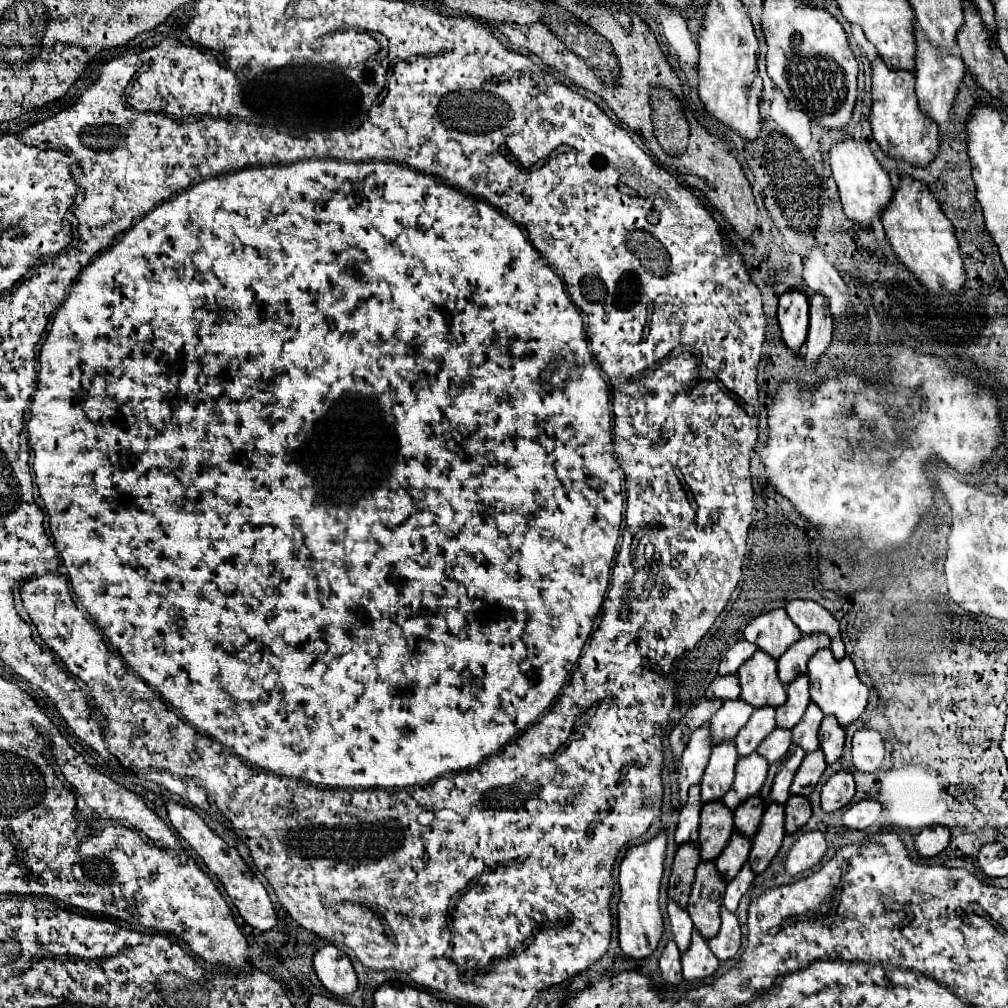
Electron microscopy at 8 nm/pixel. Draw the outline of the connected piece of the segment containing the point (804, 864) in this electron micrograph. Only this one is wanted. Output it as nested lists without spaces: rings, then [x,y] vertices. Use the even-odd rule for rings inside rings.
[[[820,831],[802,833],[786,857],[786,863],[784,863],[786,873],[798,875],[806,869],[812,869],[824,857],[824,853],[826,853],[826,841]]]

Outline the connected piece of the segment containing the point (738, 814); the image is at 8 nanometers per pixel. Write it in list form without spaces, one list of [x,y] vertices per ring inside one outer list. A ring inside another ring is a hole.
[[[750,797],[750,801],[744,801],[744,803],[734,811],[736,831],[742,833],[744,837],[752,839],[754,833],[758,831],[762,813],[764,813],[764,803],[762,803],[760,797]]]

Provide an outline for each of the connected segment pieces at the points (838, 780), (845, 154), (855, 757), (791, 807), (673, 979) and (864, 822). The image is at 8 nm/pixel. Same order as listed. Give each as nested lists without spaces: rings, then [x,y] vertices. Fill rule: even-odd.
[[[834,773],[822,787],[822,811],[834,813],[846,807],[854,797],[854,779],[850,773]]]
[[[842,141],[830,149],[830,167],[832,177],[840,189],[840,201],[848,219],[858,221],[864,227],[870,227],[876,217],[886,211],[886,205],[894,197],[894,189],[888,173],[880,167],[866,141]]]
[[[860,729],[852,737],[852,763],[862,773],[876,773],[884,759],[884,743],[876,731]]]
[[[792,795],[784,807],[786,807],[786,833],[792,835],[808,823],[808,819],[812,815],[810,801],[806,797],[794,797]]]
[[[668,941],[662,957],[660,957],[660,973],[662,979],[670,985],[678,985],[682,981],[682,969],[680,969],[680,953],[674,945],[674,941]]]
[[[864,799],[864,801],[858,801],[854,805],[850,805],[846,811],[844,811],[844,825],[848,829],[854,829],[854,831],[864,831],[866,827],[870,827],[878,813],[880,813],[880,803],[872,801],[872,799]]]

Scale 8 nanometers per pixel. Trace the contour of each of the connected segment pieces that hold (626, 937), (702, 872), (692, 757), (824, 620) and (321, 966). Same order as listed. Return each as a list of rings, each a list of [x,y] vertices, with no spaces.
[[[666,831],[648,843],[630,847],[620,863],[620,901],[618,901],[618,939],[620,949],[630,959],[644,959],[654,953],[662,937],[664,925],[658,907],[658,889],[664,873],[664,855],[666,855]]]
[[[700,863],[696,869],[696,879],[692,885],[692,895],[688,901],[688,913],[692,917],[694,929],[702,933],[704,939],[712,939],[720,929],[720,905],[724,897],[726,883],[718,873],[714,863]]]
[[[710,723],[702,725],[698,731],[692,733],[682,759],[680,759],[680,771],[678,771],[678,787],[680,787],[680,805],[686,803],[688,789],[692,785],[698,785],[702,779],[702,773],[710,759]]]
[[[796,599],[792,603],[788,603],[786,607],[788,617],[794,621],[794,625],[804,633],[804,635],[812,635],[812,633],[826,633],[832,641],[830,649],[834,653],[836,659],[844,657],[844,643],[840,639],[840,627],[838,621],[818,603],[814,601],[802,601]]]
[[[324,945],[314,955],[314,971],[322,985],[336,997],[348,997],[358,989],[358,979],[348,955],[334,945]]]

